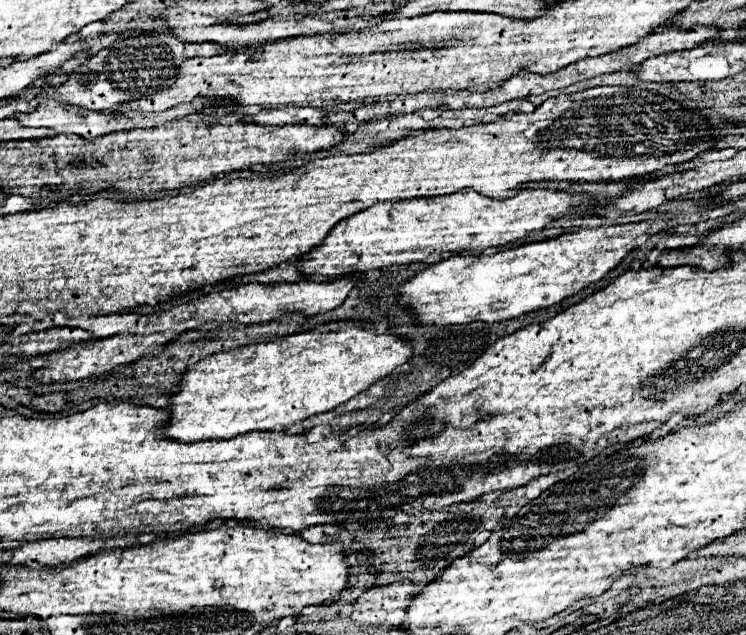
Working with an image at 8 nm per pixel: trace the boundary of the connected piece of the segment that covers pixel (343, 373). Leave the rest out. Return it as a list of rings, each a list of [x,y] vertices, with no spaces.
[[[354,319],[332,321],[328,323],[328,329],[318,327],[272,343],[256,343],[220,351],[198,361],[184,373],[178,393],[172,395],[172,419],[166,425],[166,437],[182,443],[194,443],[202,439],[232,439],[250,431],[282,431],[292,423],[342,405],[350,397],[366,391],[372,383],[394,373],[410,357],[410,341],[392,333],[374,333],[374,329],[366,329]]]

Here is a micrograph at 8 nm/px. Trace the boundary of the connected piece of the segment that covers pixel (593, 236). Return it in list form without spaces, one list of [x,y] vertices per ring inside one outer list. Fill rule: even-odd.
[[[648,219],[648,221],[638,221],[638,223],[624,223],[624,225],[610,225],[610,227],[596,227],[596,229],[578,229],[572,233],[564,233],[554,239],[538,241],[538,243],[522,243],[492,255],[472,255],[472,253],[462,253],[448,257],[440,263],[428,265],[422,269],[414,279],[406,281],[400,287],[400,303],[408,305],[410,309],[416,311],[418,321],[424,325],[460,325],[460,323],[472,323],[472,321],[482,321],[482,323],[498,323],[506,319],[516,319],[528,311],[536,311],[542,307],[550,307],[558,301],[562,301],[568,295],[578,293],[580,289],[588,287],[590,283],[602,279],[610,269],[614,269],[620,259],[644,245],[650,235],[664,231],[664,219]]]

